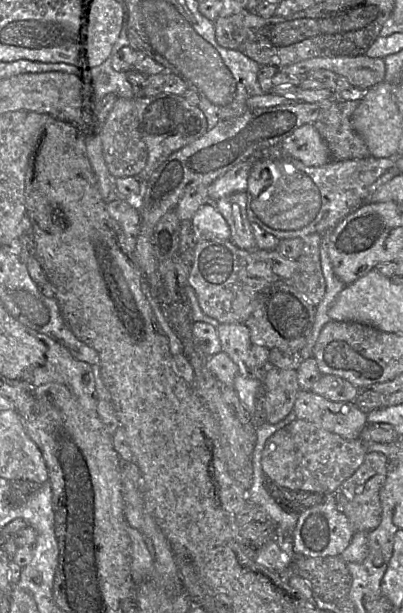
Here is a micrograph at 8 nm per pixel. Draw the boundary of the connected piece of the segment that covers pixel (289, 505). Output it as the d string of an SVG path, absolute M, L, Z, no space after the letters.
M265 477L264 486L279 506L285 511L292 511L296 514L320 504L324 499L322 493L290 490L276 484L268 477Z

